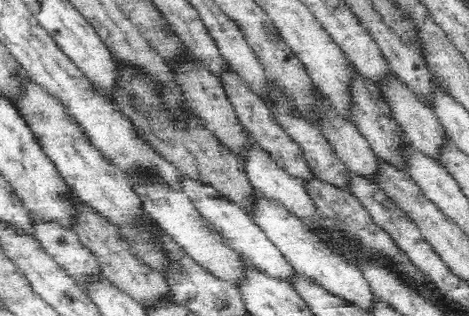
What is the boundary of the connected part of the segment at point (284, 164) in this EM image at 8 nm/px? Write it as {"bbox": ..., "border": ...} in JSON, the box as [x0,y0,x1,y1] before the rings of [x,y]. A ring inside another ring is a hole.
{"bbox":[223,70,317,186],"border":[[[233,70],[223,78],[223,88],[231,100],[240,122],[250,131],[251,138],[258,143],[258,146],[270,154],[270,159],[274,161],[276,167],[304,186],[314,182],[317,178],[306,162],[300,146],[290,138],[290,135],[286,134],[286,131],[276,121],[270,118],[270,109],[264,105],[264,101],[254,95]]]}

